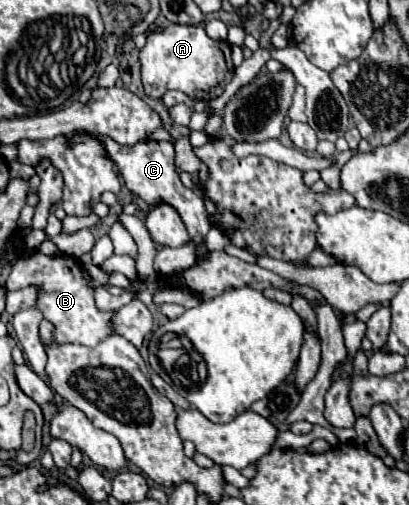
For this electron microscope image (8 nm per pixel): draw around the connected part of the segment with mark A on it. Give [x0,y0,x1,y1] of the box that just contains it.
[140,23,234,101]

